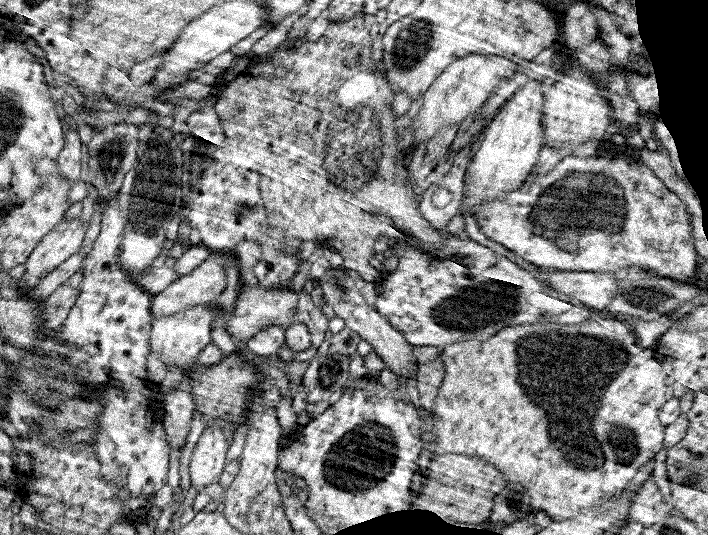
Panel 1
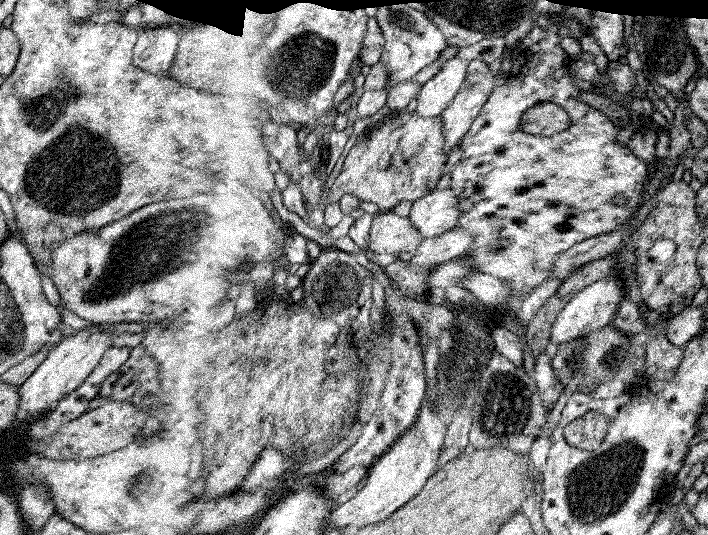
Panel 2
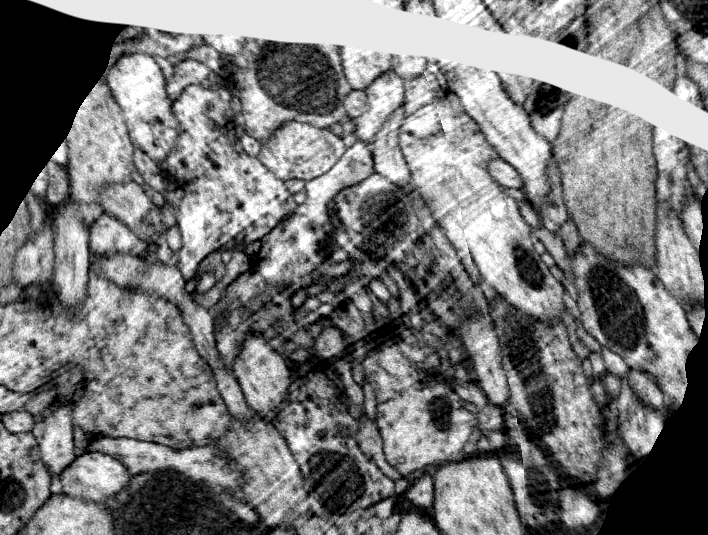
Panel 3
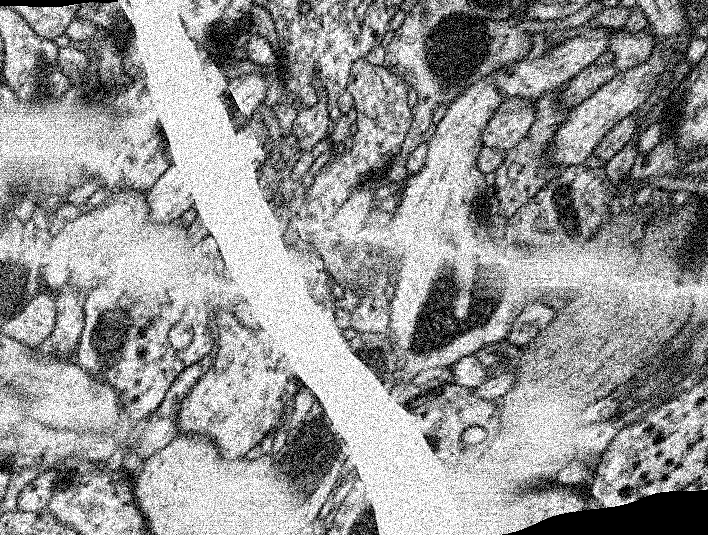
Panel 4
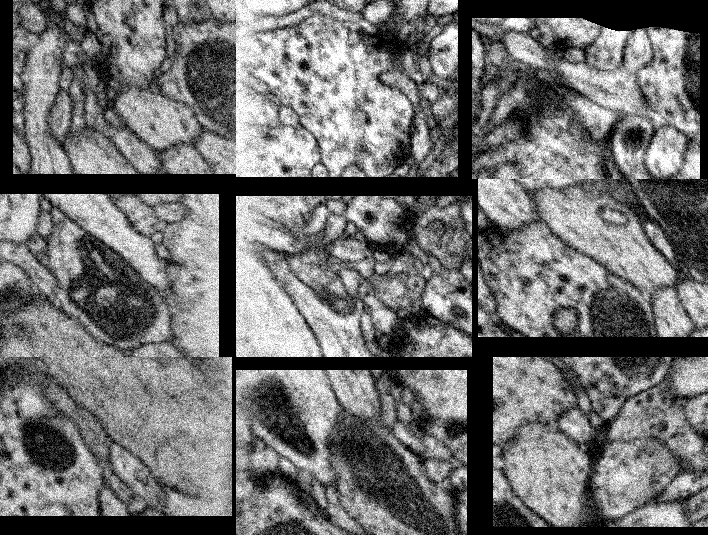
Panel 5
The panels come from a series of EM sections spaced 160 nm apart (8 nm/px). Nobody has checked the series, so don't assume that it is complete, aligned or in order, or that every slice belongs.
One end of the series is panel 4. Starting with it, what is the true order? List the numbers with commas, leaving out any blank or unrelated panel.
4, 5, 3, 2, 1

